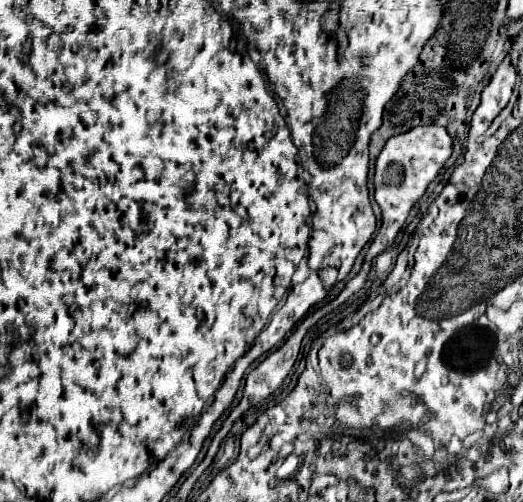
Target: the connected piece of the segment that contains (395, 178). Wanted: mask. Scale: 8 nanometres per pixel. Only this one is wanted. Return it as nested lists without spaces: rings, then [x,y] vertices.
[[[419,126],[405,134],[393,136],[385,142],[381,154],[375,160],[375,202],[381,208],[381,228],[377,238],[387,238],[391,244],[401,230],[411,206],[423,196],[427,186],[437,178],[439,170],[451,156],[453,140],[441,126]]]

